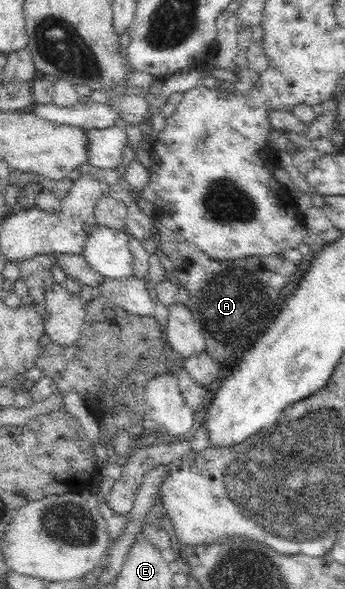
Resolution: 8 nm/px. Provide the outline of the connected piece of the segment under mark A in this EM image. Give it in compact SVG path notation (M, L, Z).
M153 217L154 232L159 235L162 242L162 250L166 256L174 262L176 278L189 296L188 307L193 313L205 339L205 352L217 358L219 362L229 360L233 365L235 360L251 348L259 334L265 330L265 322L273 323L282 309L282 302L287 293L287 284L293 281L298 266L296 263L283 258L281 255L249 256L241 259L224 261L213 260L201 249L179 235L173 235L171 231L160 221Z

